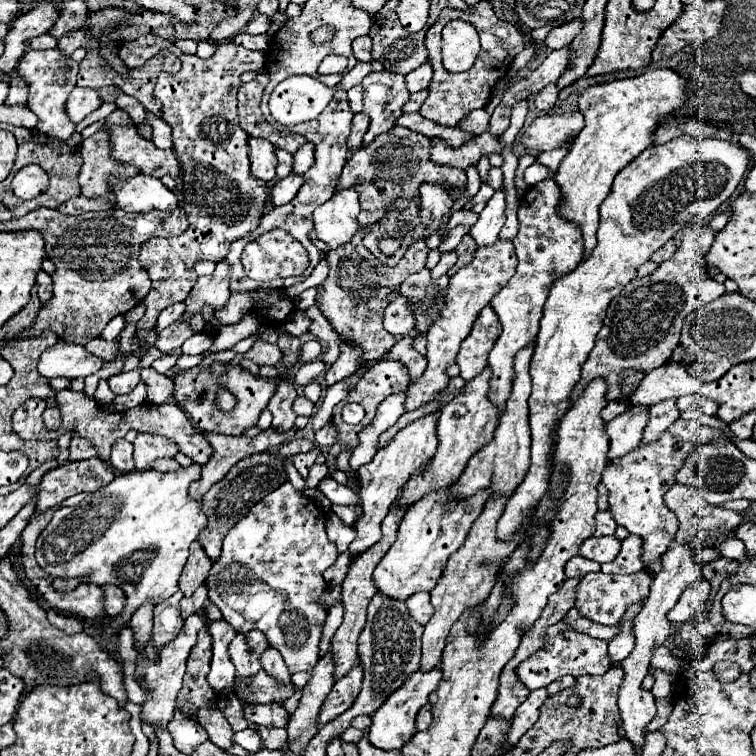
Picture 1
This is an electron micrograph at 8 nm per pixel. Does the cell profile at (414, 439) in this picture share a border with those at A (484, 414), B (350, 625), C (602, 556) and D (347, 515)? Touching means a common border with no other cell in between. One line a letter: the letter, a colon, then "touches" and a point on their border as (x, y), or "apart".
A: touches (428, 460)
B: touches (381, 532)
C: apart
D: touches (361, 517)

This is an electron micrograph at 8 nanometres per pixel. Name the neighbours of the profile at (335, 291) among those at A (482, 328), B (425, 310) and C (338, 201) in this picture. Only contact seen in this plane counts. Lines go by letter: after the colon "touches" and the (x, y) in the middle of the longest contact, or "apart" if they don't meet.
A: apart
B: touches (407, 277)
C: touches (345, 242)

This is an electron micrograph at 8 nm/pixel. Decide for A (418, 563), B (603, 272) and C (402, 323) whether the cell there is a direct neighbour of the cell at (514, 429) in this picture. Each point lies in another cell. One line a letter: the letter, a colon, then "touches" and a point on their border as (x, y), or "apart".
A: touches (472, 494)
B: touches (528, 419)
C: apart

